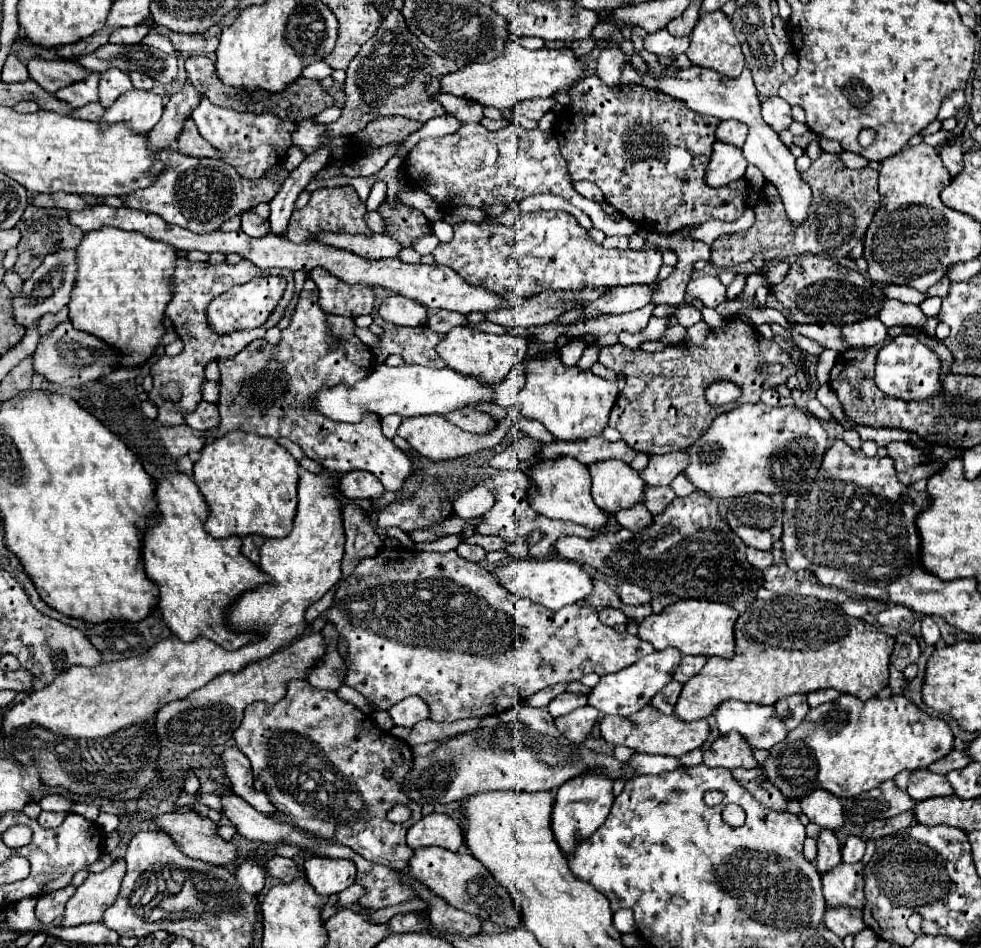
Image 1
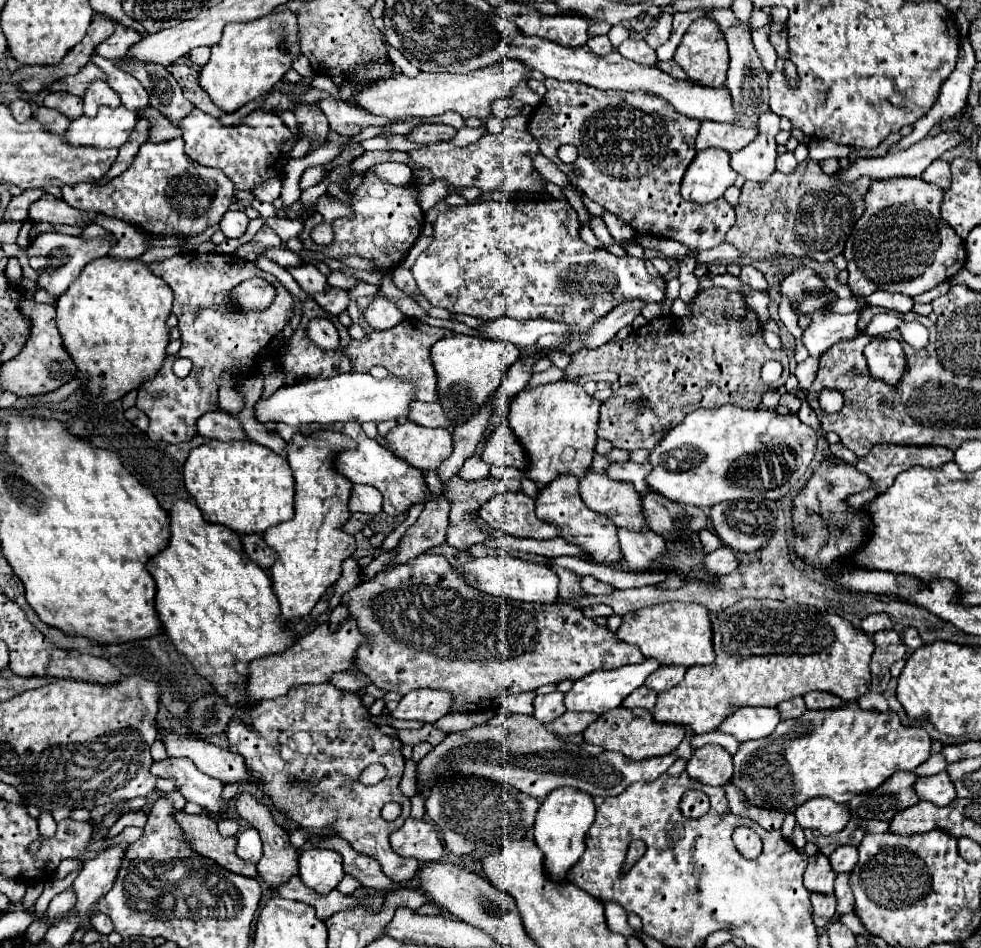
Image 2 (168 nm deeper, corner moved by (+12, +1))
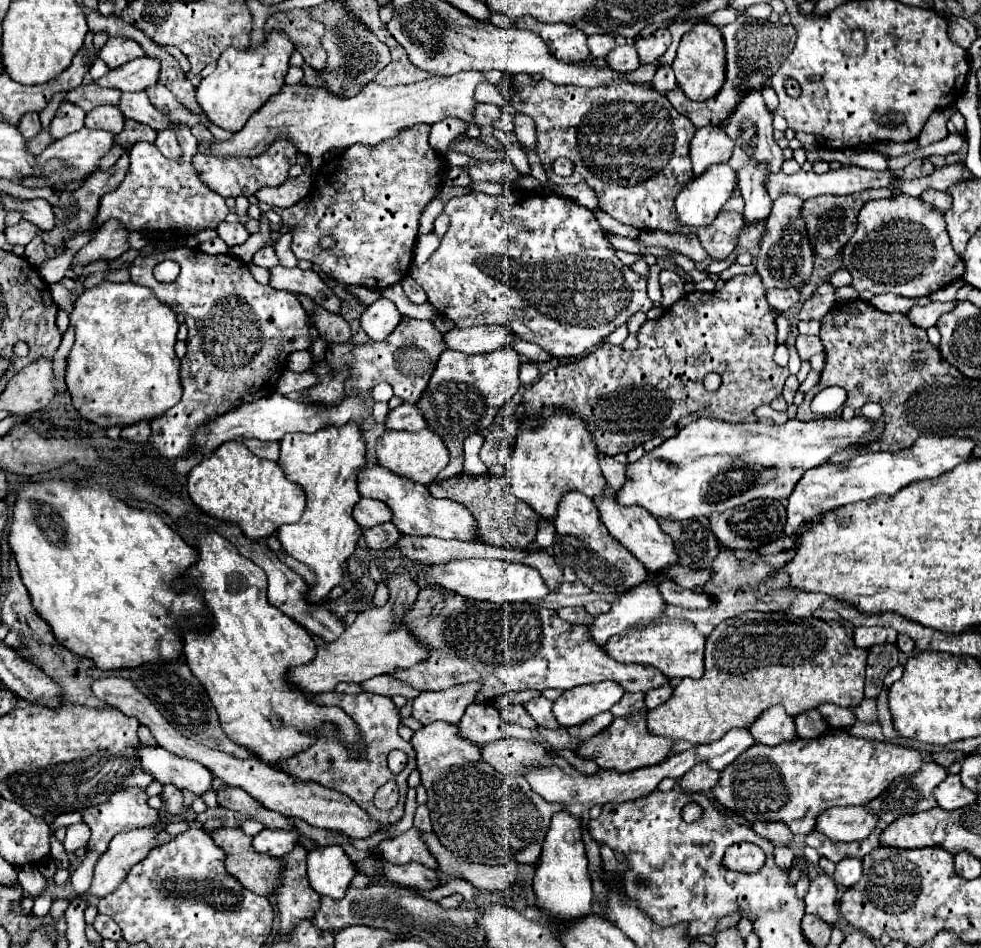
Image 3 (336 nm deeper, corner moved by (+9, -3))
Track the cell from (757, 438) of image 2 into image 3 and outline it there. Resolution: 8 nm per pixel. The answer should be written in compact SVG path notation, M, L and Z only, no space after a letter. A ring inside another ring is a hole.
M856 415L852 419L820 417L808 423L788 419L784 425L760 425L746 421L740 425L724 425L724 421L700 419L686 425L676 437L666 439L660 447L646 451L642 459L626 467L626 483L614 495L620 505L640 505L656 519L686 521L692 517L708 517L710 513L722 513L750 499L786 499L792 493L796 481L814 467L826 465L830 457L848 447L864 447L878 441L882 435L876 431L876 421Z

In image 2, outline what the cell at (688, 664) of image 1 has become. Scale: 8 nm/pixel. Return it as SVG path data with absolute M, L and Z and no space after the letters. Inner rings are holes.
M661 665L655 673L649 675L649 681L645 681L645 685L655 689L657 693L663 693L663 691L671 689L673 685L677 685L683 679L685 671L687 671L687 667L683 667L683 665Z

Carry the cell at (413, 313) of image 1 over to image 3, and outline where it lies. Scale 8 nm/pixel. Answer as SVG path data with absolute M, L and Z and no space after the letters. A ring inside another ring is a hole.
M380 297L376 303L366 307L360 325L372 341L384 341L384 337L388 337L388 333L400 323L400 317L396 305L386 297Z

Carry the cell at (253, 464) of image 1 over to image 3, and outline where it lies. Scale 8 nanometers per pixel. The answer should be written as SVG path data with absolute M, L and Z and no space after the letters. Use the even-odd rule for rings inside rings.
M226 441L208 459L202 459L188 475L188 493L198 509L220 521L236 523L248 539L266 539L280 525L296 523L306 505L304 491L286 479L278 463L256 457L240 441Z

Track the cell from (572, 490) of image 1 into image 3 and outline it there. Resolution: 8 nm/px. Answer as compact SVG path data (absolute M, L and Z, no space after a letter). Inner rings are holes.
M568 493L564 501L560 501L560 509L556 513L556 537L552 545L554 559L558 565L574 569L578 579L588 585L596 593L626 593L632 587L644 583L648 579L648 571L632 553L628 553L622 545L612 541L606 525L600 519L600 513L592 499L582 493Z

